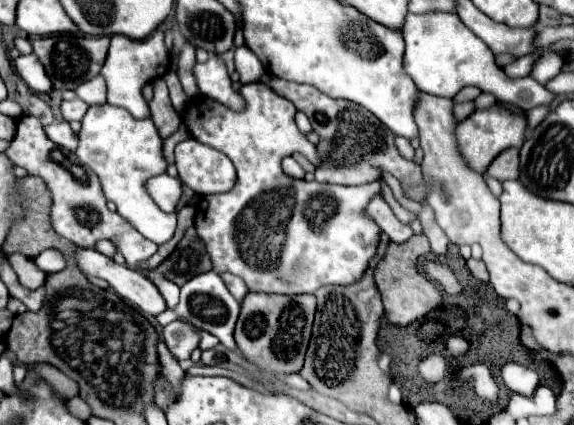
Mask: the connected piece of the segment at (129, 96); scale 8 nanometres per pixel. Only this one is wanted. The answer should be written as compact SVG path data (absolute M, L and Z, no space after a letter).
M155 31L153 35L149 35L147 39L141 39L141 41L133 41L123 35L111 37L107 61L101 69L101 75L107 83L107 103L127 109L135 119L149 117L150 110L147 107L147 101L141 95L141 87L145 83L161 77L167 69L169 69L169 53L165 51L161 31Z

